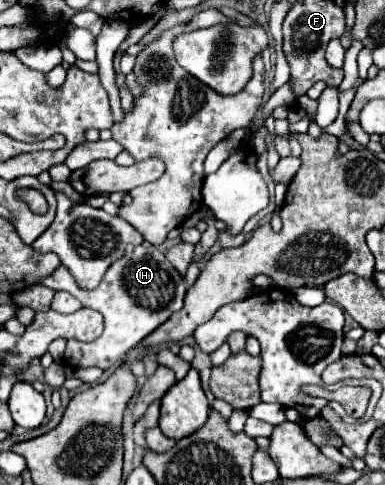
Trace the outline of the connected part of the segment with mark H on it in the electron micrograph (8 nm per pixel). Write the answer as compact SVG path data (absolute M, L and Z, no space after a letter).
M149 243L137 245L131 257L117 259L107 269L101 285L93 291L81 289L77 285L77 281L73 279L73 275L69 273L69 269L65 269L63 265L59 265L49 277L45 277L45 281L39 281L39 283L47 285L55 291L59 291L59 289L67 291L73 297L77 297L81 301L81 305L93 307L95 311L99 311L103 315L105 329L99 339L95 339L91 343L81 343L81 341L69 339L67 349L65 349L65 359L69 365L101 367L105 370L103 381L115 372L114 366L123 361L123 357L127 355L127 351L131 347L135 347L143 337L147 337L153 329L157 329L163 321L167 321L171 317L171 313L175 313L183 307L183 297L187 291L183 285L183 277L173 269L173 265L169 265L165 255Z

